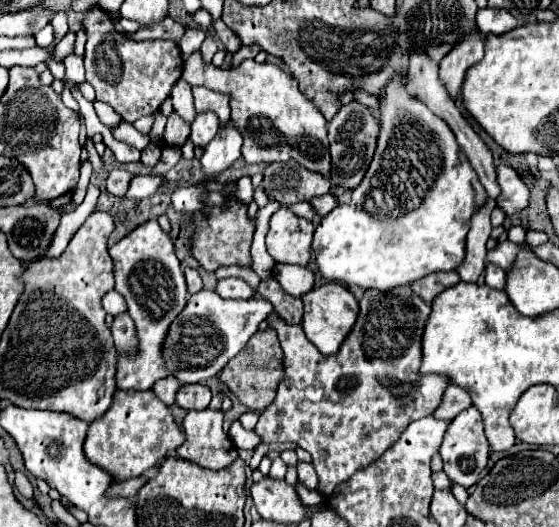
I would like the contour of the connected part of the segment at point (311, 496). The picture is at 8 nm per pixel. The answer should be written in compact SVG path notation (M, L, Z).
M296 483L294 489L296 489L298 499L300 499L306 507L316 507L316 505L324 503L324 497L322 497L318 491L310 491L310 489L306 489L302 483Z

